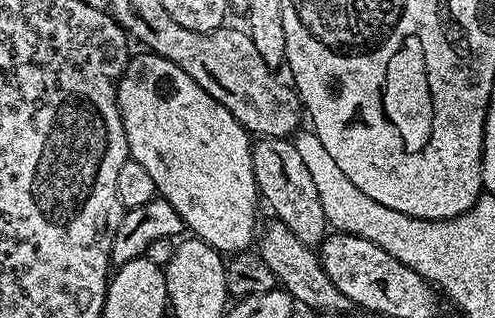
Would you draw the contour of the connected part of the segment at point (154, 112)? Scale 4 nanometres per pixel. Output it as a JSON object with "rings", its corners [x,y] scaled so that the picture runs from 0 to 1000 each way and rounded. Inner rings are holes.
{"rings":[[[305,164],[285,167],[277,182],[275,173],[261,179],[259,208],[234,270],[234,311],[242,330],[265,506],[287,516],[287,528],[303,541],[317,613],[352,642],[352,667],[368,679],[374,714],[394,745],[424,767],[453,805],[499,789],[521,736],[511,437],[459,340],[420,299],[360,201]]]}

